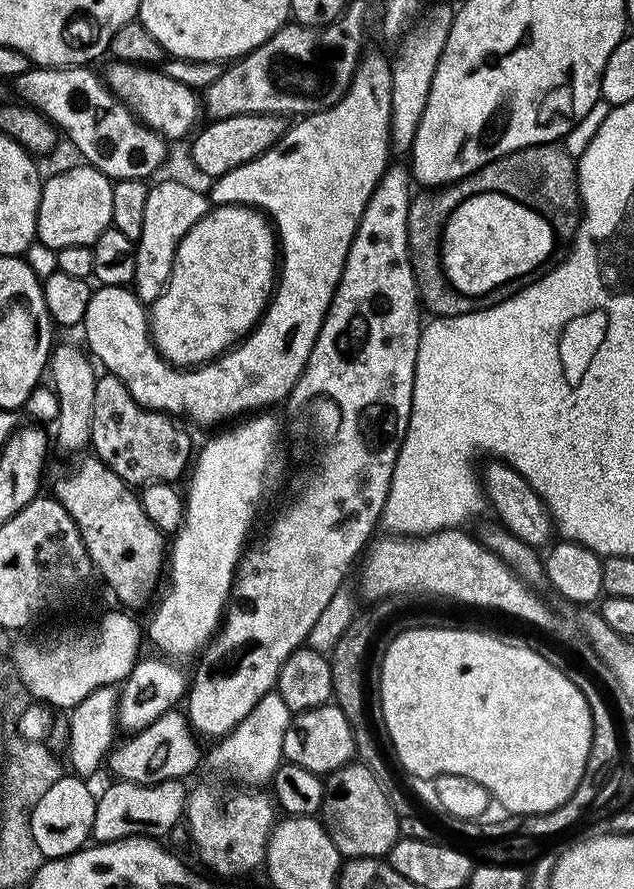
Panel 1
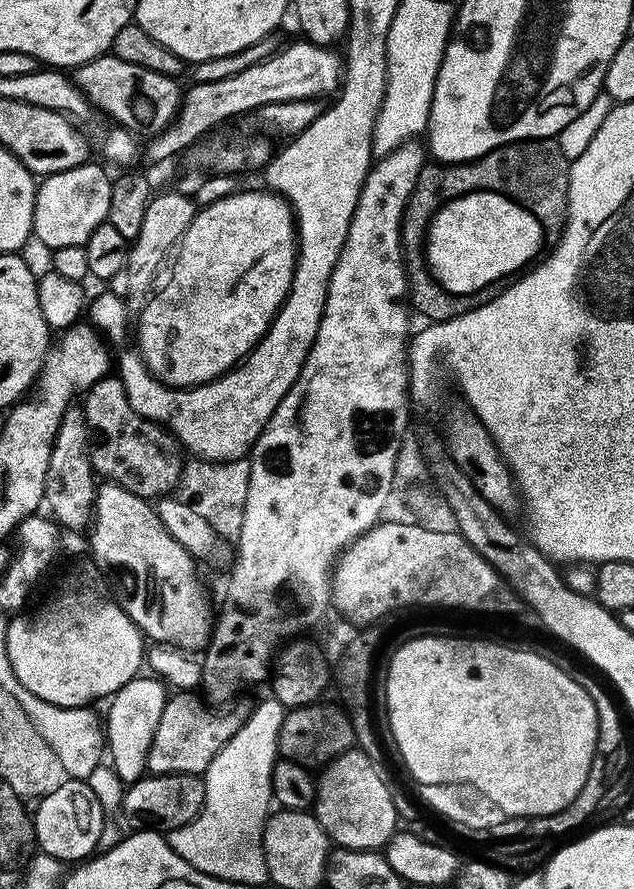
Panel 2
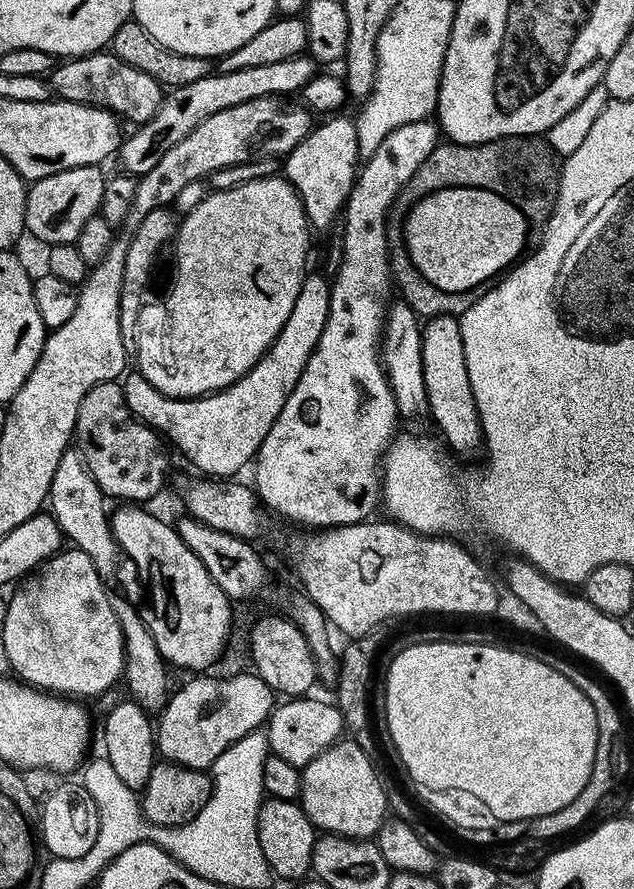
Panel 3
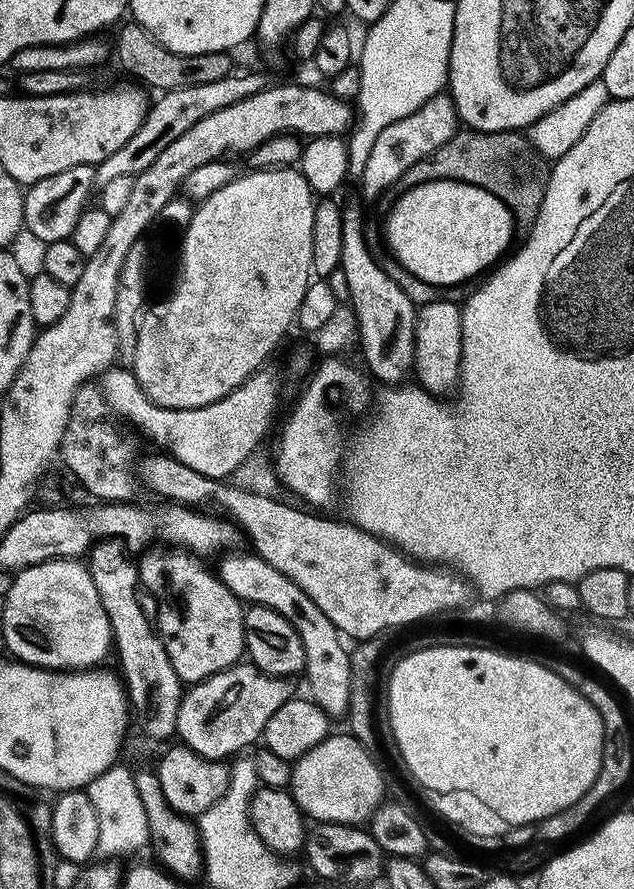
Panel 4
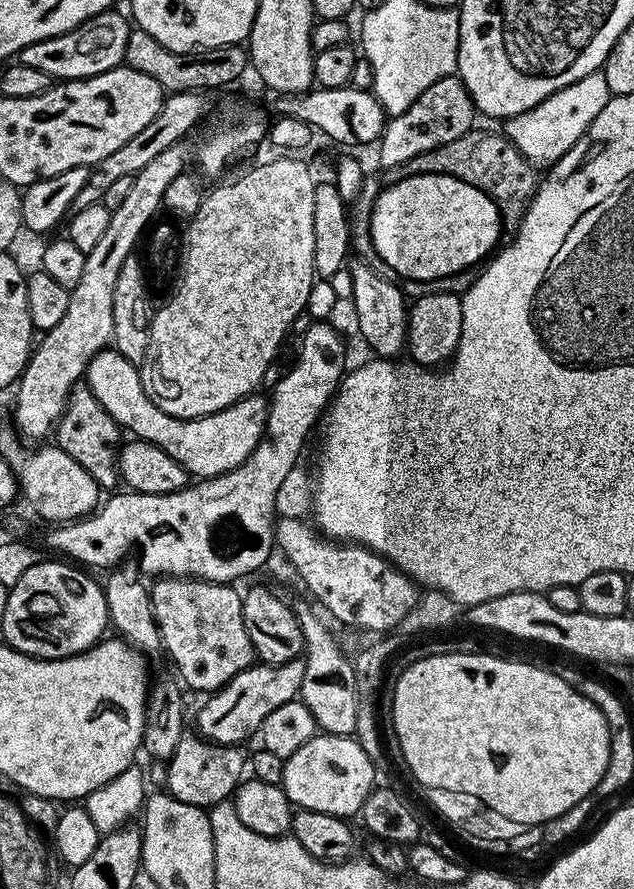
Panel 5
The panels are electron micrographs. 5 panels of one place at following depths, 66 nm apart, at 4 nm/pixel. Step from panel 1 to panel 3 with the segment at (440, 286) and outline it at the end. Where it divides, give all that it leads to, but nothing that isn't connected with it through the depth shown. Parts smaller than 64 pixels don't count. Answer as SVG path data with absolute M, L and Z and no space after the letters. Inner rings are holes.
M543 135L539 136L503 136L500 140L491 140L481 144L454 144L441 142L437 144L430 156L426 158L418 170L415 171L410 181L403 184L398 198L392 203L391 210L387 216L387 242L389 248L389 273L393 283L401 292L401 299L411 306L418 317L429 320L435 316L461 316L466 310L474 306L474 302L484 297L485 287L480 285L466 291L442 291L428 280L423 279L421 272L414 266L409 257L408 248L404 246L404 226L408 212L423 197L429 196L443 188L477 188L478 190L490 190L502 198L506 198L519 212L524 215L525 220L532 226L543 226L547 224L550 214L556 205L558 190L560 189L560 170L558 155Z

